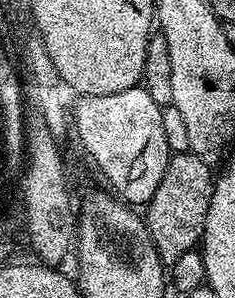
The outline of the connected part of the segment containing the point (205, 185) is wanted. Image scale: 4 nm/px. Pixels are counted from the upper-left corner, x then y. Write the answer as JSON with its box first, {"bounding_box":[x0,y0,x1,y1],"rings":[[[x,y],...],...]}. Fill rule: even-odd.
{"bounding_box":[146,152,214,267],"rings":[[[192,152],[172,153],[168,159],[168,166],[162,175],[162,183],[158,183],[158,191],[148,200],[146,206],[146,224],[148,233],[152,237],[153,245],[157,249],[165,266],[171,267],[176,260],[185,253],[195,250],[201,244],[204,228],[206,227],[206,215],[210,211],[210,199],[212,198],[212,187],[214,184],[213,166],[202,160]]]}

